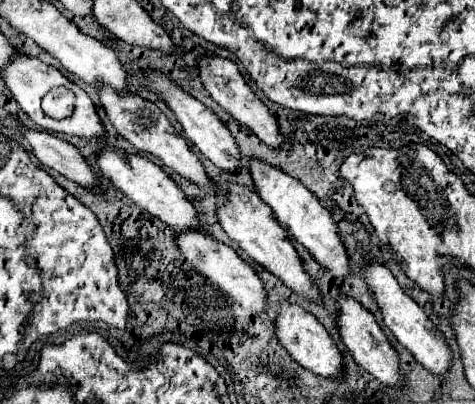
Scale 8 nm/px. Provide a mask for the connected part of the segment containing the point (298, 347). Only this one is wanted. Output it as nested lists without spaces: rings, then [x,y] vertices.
[[[287,300],[279,302],[279,314],[275,318],[275,334],[277,334],[277,340],[281,342],[281,346],[303,368],[309,368],[311,372],[315,372],[315,374],[319,374],[323,378],[335,378],[337,374],[341,374],[343,366],[341,366],[339,348],[335,346],[329,332],[319,324],[319,320],[313,314],[305,312],[301,306],[291,304]]]

